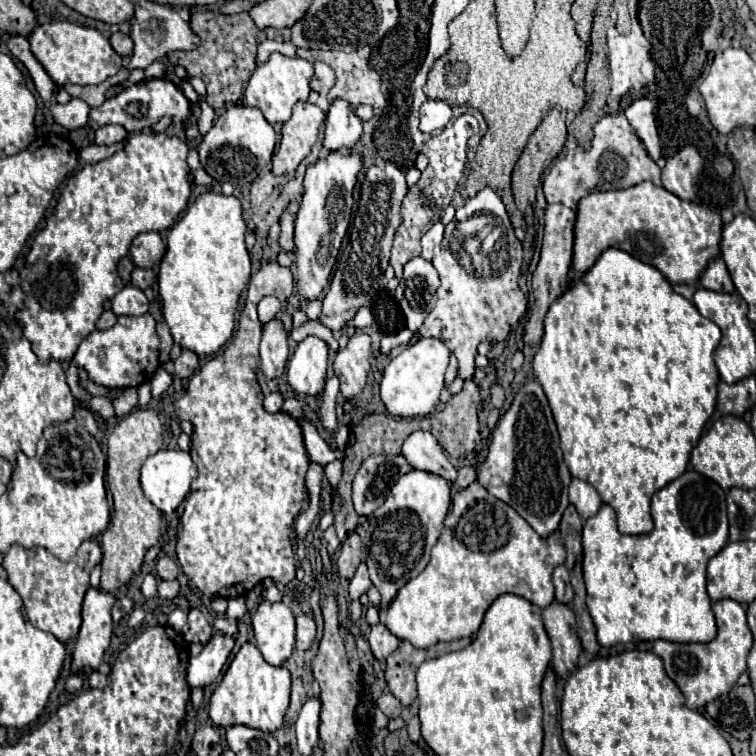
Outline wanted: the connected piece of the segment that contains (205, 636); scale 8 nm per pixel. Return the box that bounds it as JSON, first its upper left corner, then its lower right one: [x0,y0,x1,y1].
[186,609,212,643]

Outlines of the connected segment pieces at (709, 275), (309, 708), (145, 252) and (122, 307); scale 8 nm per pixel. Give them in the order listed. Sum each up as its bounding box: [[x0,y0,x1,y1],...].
[[700,257,734,293],[296,697,320,755],[130,233,166,269],[112,285,148,315]]

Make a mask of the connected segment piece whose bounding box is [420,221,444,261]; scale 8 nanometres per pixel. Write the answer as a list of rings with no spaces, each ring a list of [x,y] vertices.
[[[438,221],[430,227],[430,231],[422,237],[422,253],[420,257],[424,257],[426,261],[432,259],[432,249],[442,241],[442,235],[444,235],[444,225]]]

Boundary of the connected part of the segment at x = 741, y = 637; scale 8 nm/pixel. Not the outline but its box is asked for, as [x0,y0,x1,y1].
[652,599,754,709]

